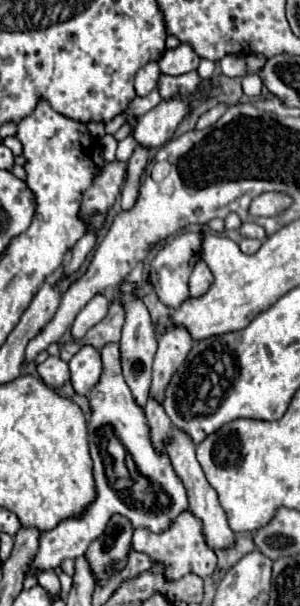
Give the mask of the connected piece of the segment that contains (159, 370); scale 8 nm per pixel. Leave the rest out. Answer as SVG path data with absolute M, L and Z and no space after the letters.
M168 326L158 338L158 352L154 358L154 372L152 372L152 386L150 394L156 402L164 402L164 390L178 370L182 360L192 348L192 336L184 328Z

